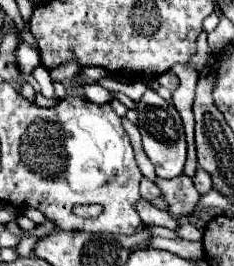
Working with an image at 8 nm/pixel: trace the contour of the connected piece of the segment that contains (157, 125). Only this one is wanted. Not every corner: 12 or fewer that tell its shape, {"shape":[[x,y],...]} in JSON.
{"shape":[[147,89],[137,103],[143,151],[157,177],[183,173],[177,109]]}

